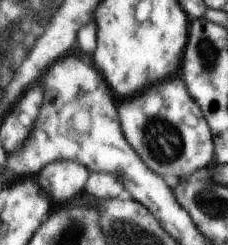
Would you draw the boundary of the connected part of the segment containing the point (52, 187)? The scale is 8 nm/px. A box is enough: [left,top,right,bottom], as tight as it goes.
[36,160,90,204]

